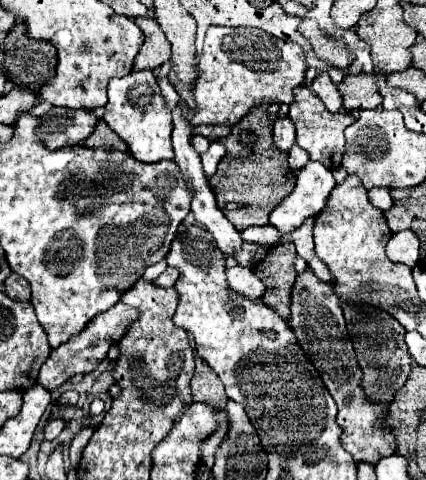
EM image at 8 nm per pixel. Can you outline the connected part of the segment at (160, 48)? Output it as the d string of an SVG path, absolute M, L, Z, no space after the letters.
M138 17L134 23L142 29L142 33L146 37L140 53L136 55L134 71L156 69L162 63L166 63L170 59L170 53L172 51L170 51L170 43L168 43L166 35L162 33L158 21L156 19L150 19L150 17Z

